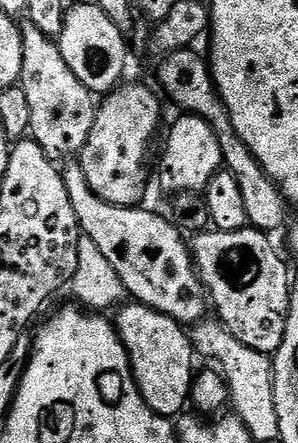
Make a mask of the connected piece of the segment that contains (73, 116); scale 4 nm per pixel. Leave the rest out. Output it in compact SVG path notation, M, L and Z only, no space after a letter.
M30 20L21 24L20 33L23 35L23 67L19 84L29 100L31 136L52 160L75 158L84 149L93 130L98 108L95 96L67 66L53 38L44 35Z

